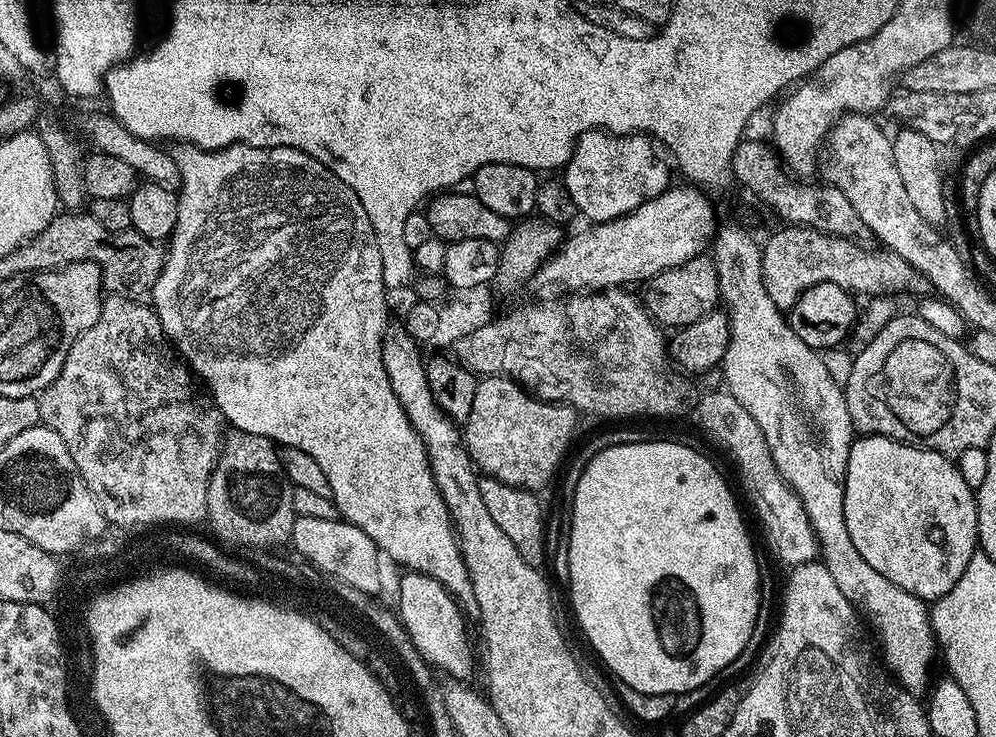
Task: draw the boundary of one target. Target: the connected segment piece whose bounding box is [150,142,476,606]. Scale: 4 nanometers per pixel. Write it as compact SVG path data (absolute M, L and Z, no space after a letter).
M191 142L177 143L176 149L171 149L171 156L177 164L178 174L180 175L180 187L178 189L178 222L174 226L170 239L167 241L166 255L163 257L160 274L156 277L152 288L152 300L150 299L151 307L156 310L156 317L162 322L162 330L165 337L174 345L177 353L186 361L189 369L197 377L200 376L208 383L207 391L210 393L211 399L214 401L217 408L220 409L220 415L225 421L228 420L233 425L231 426L237 432L249 432L250 434L258 434L265 436L270 441L277 445L283 446L285 449L297 448L304 450L310 457L322 466L322 471L326 474L326 479L330 484L332 491L331 500L336 504L340 511L341 517L347 520L349 524L358 526L358 530L365 532L380 549L385 557L388 556L396 564L401 564L401 569L409 572L421 572L430 578L434 578L438 582L442 582L442 586L454 597L461 605L472 606L475 605L474 590L472 583L468 577L466 570L466 562L460 553L460 546L456 539L456 534L452 526L452 519L448 517L448 507L442 498L442 494L438 490L438 486L432 477L432 468L428 464L428 452L424 448L422 438L414 430L414 426L410 422L410 418L406 418L406 414L402 410L402 406L398 402L398 398L394 394L394 390L390 386L390 378L386 374L386 366L382 358L382 342L384 341L384 330L390 323L388 317L388 300L386 289L384 287L384 279L382 278L382 254L378 254L378 242L374 230L370 226L370 218L366 214L366 210L362 206L362 202L358 202L358 194L354 194L354 190L350 190L350 186L346 186L346 182L342 182L342 178L338 178L326 166L322 166L322 162L318 162L318 158L314 158L310 154L306 154L297 148L255 148L249 144L229 144L226 148L198 148Z

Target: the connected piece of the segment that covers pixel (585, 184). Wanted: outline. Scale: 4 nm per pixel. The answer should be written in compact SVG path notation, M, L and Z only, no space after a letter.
M598 128L581 134L562 172L577 213L588 222L619 220L627 212L667 192L670 187L668 168L656 157L651 143L653 141L644 134L617 134Z

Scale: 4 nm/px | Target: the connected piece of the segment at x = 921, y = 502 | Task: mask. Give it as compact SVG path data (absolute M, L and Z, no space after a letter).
M865 436L853 439L848 473L844 479L844 509L846 528L858 554L894 586L902 586L925 602L935 602L954 590L954 582L962 578L970 558L978 550L978 518L976 493L966 486L962 474L949 457L928 448L915 448L885 436Z

